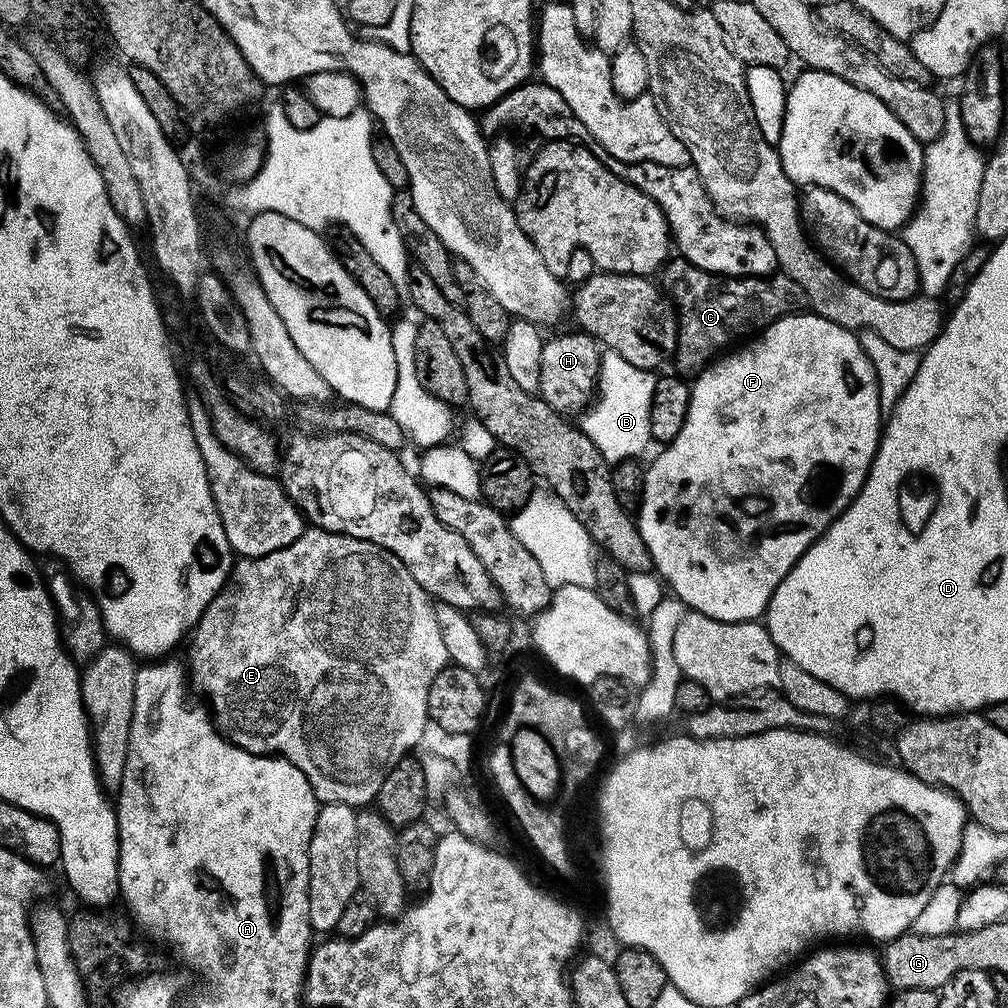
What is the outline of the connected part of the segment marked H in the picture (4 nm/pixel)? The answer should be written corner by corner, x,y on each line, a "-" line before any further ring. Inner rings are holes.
583,330
575,331
568,332
565,336
556,336
553,340
545,339
540,355
538,395
555,412
561,414
572,414
568,412
576,411
576,413
579,413
589,403
593,393
597,391
600,378
601,345
587,332
-
588,395
590,395
589,400

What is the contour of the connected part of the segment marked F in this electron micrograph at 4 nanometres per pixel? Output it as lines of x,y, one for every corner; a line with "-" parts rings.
793,314
784,316
780,320
776,320
763,329
755,338
749,339
737,352
729,351
729,356
721,355
719,358
713,359
703,372
695,377
694,383
691,385
692,397
690,398
690,410
686,414
686,422
682,426
682,430
678,430
678,438
674,438
671,442
663,445
659,449
660,453
656,456
656,461
652,465
647,465
644,473
644,496
640,500
638,509
638,527
642,542
646,542
646,546
652,555
652,563
657,569
668,568
668,584
672,587
671,595
675,599
684,603
685,609
701,612
715,620
721,620
727,624
743,624
745,622
756,622
767,613
768,604
772,600
772,596
776,593
777,586
786,578
786,574
790,574
792,567
802,558
802,554
808,547
815,542
823,534
826,529
838,519
838,517
847,510
850,503
860,492
860,488
866,482
868,471
872,465
872,459
876,456
876,447
880,445
882,435
882,409
880,399
878,398
876,375
874,368
870,362
870,358
866,358
866,354
860,345
860,337
851,328
843,328
834,322
830,322
826,318
815,314
807,314
808,316
800,316
801,314

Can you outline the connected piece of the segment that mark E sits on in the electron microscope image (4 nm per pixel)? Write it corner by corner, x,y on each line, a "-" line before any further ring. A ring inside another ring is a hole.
309,527
290,546
274,550
265,556
240,558
232,565
232,572
223,590
206,606
200,621
191,633
192,645
188,648
186,672
190,684
205,696
210,709
212,723
224,739
242,750
256,756
278,756
288,760
302,774
314,790
320,804
351,804
368,806
375,801
386,774
398,766
402,757
413,751
412,747
424,736
424,727
429,727
428,695
430,682
449,663
446,645
442,642
442,630
438,630
438,618
434,618
433,601
414,582
414,574
390,550
374,542
343,536
337,532
326,532
322,528

